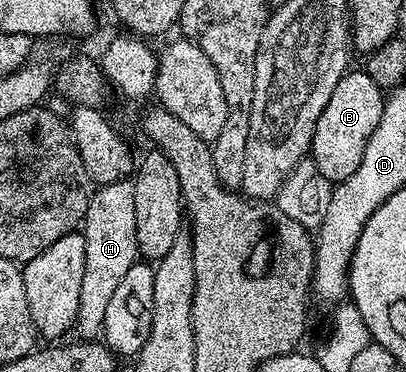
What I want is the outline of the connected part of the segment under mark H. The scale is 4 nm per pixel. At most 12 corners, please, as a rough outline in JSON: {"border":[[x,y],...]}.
{"border":[[134,186],[93,191],[75,331],[95,341],[138,263]]}

